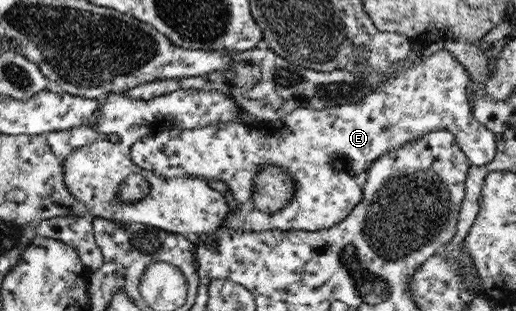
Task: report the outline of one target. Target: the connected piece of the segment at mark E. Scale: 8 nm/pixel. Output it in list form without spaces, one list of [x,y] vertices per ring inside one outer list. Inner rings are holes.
[[[438,50],[430,57],[400,67],[394,77],[386,79],[382,85],[355,104],[334,106],[326,110],[308,108],[296,109],[278,121],[258,121],[252,124],[230,122],[230,124],[210,124],[194,130],[165,129],[156,136],[144,136],[136,141],[130,150],[132,162],[140,168],[152,171],[156,175],[166,178],[178,178],[182,175],[194,177],[215,178],[228,184],[229,190],[236,198],[238,213],[228,213],[224,219],[223,228],[233,232],[238,230],[306,230],[310,232],[322,231],[340,224],[354,206],[358,206],[364,198],[364,184],[368,168],[374,164],[376,158],[388,154],[390,150],[398,150],[412,140],[436,132],[448,130],[454,134],[456,144],[466,154],[471,166],[484,166],[496,154],[496,139],[492,130],[479,124],[472,115],[468,102],[468,88],[470,75],[466,67],[448,50]],[[264,165],[278,165],[284,167],[296,183],[296,194],[288,202],[286,208],[274,214],[266,214],[254,208],[252,189],[254,189],[254,175]]]

